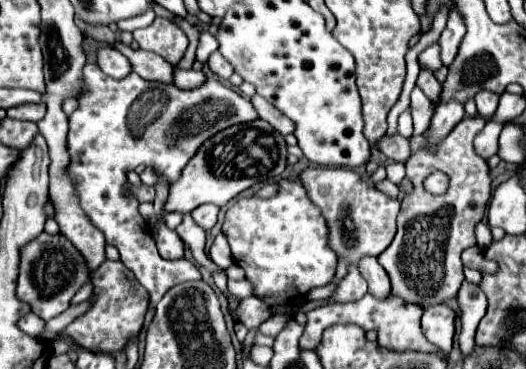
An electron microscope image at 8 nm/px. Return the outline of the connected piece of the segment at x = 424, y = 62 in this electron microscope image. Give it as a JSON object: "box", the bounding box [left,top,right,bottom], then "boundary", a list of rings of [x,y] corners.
{"box":[417,43,441,71],"boundary":[[[435,43],[435,45],[431,45],[431,47],[427,47],[419,57],[417,57],[417,61],[419,61],[419,67],[421,69],[429,69],[429,71],[437,71],[439,67],[441,67],[441,59],[439,59],[439,45]]]}

